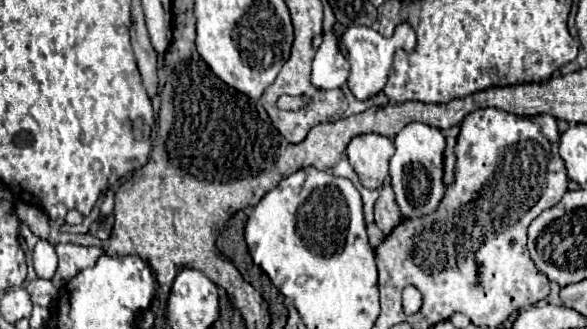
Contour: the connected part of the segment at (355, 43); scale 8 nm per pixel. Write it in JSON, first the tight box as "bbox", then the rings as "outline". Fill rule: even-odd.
{"bbox":[342,26,394,102],"outline":[[[350,26],[342,34],[344,48],[348,52],[348,62],[350,62],[350,76],[348,76],[348,88],[356,96],[356,100],[364,102],[376,94],[382,92],[390,66],[392,66],[392,56],[394,56],[394,44],[390,38],[384,38],[376,30],[368,26]]]}

